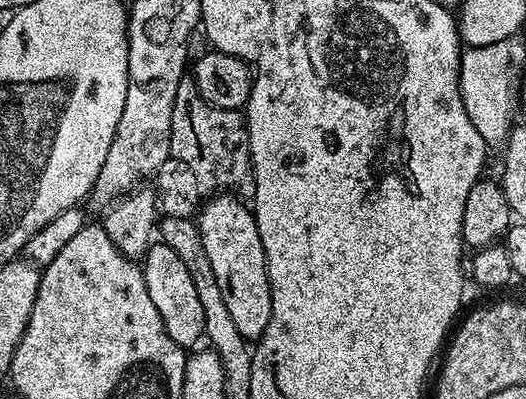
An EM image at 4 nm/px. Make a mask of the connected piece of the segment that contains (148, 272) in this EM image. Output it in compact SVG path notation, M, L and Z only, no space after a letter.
M155 242L143 257L141 267L145 286L149 286L149 298L153 298L153 306L157 306L157 314L161 314L161 322L165 322L169 338L173 338L173 342L180 344L184 350L190 349L190 344L202 341L205 336L205 310L201 310L201 298L197 298L197 286L193 286L193 278L189 278L185 262L181 262L169 246Z

